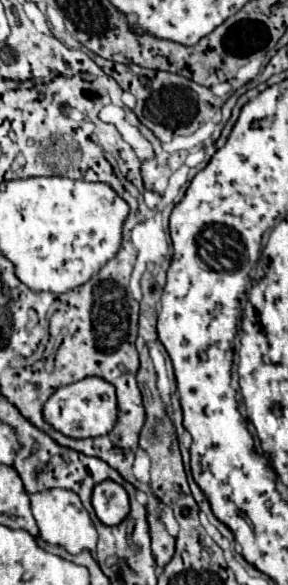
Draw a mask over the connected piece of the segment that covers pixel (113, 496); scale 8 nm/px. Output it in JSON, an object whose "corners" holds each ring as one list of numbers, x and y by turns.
{"corners":[[102,481,94,487,92,507,104,525,118,525,130,511,128,493,114,481]]}

